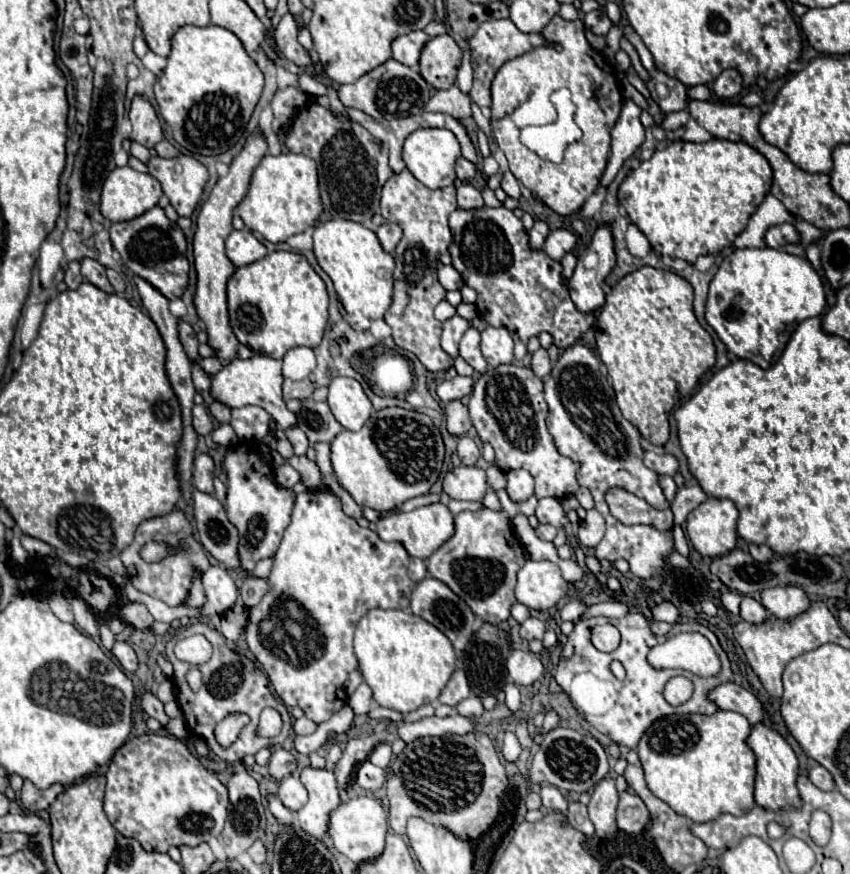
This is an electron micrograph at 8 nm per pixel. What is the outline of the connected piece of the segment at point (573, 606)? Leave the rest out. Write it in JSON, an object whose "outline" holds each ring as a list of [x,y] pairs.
{"outline":[[[571,600],[559,614],[561,614],[561,620],[575,620],[577,616],[581,616],[583,610],[585,610],[585,604],[581,604],[579,600]]]}

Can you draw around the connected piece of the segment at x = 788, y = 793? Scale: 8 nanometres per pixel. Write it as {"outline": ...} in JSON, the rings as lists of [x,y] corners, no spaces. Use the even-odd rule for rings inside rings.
{"outline":[[[757,722],[751,726],[751,734],[747,736],[747,746],[753,750],[757,758],[757,776],[755,776],[755,802],[761,808],[777,812],[785,806],[799,806],[799,792],[795,786],[797,780],[797,756],[793,748],[779,736],[771,726]]]}

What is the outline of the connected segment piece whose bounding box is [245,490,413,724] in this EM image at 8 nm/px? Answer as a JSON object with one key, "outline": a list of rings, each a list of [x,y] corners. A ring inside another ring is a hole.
{"outline":[[[307,490],[295,500],[291,524],[287,526],[273,560],[275,564],[267,578],[269,592],[257,606],[249,608],[245,640],[283,704],[287,708],[299,706],[307,718],[321,724],[347,702],[343,684],[349,672],[357,670],[353,632],[361,614],[371,608],[409,608],[413,590],[413,582],[407,576],[409,556],[401,544],[387,544],[379,540],[373,530],[361,528],[341,510],[339,498],[331,496],[331,492]],[[289,658],[299,658],[299,666]]]}

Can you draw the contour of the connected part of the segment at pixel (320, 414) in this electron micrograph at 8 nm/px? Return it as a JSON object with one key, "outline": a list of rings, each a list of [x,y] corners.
{"outline":[[[311,398],[301,400],[297,412],[297,424],[309,438],[309,442],[331,442],[343,426],[333,418],[327,402],[315,402]]]}

